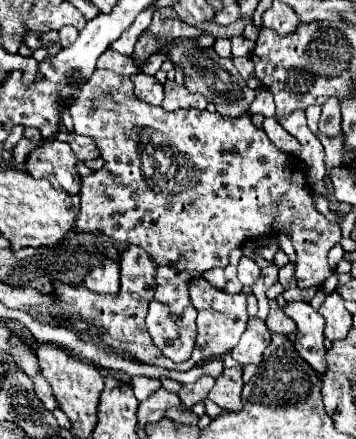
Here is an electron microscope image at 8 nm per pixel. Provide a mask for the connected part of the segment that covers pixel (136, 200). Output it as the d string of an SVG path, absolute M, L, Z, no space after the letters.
M98 69L80 89L82 97L70 107L74 129L76 133L82 133L82 123L86 123L84 135L90 135L96 141L104 167L82 179L79 193L82 203L76 227L86 233L104 233L120 245L138 245L160 267L160 275L156 275L156 295L150 303L146 325L154 345L168 359L182 363L190 359L194 347L196 309L190 305L188 297L190 279L202 277L214 267L224 269L230 251L242 247L244 241L286 233L298 253L296 279L300 289L318 287L332 275L326 255L338 243L338 223L330 223L316 209L314 197L306 185L304 165L294 155L286 155L270 143L264 129L252 123L250 113L236 119L196 109L168 113L136 99L128 77L104 69Z

